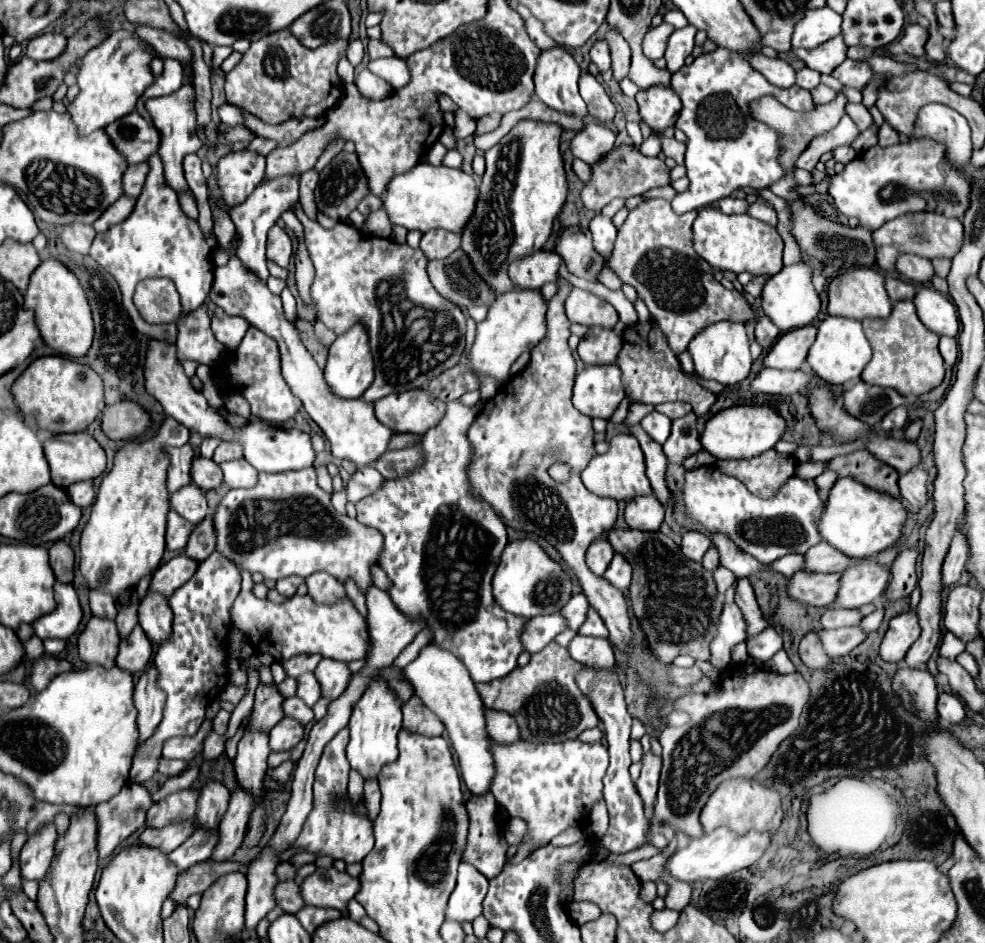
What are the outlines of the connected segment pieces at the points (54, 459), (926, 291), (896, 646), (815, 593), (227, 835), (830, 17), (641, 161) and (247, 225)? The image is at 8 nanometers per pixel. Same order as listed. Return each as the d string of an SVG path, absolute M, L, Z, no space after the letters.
M88 433L48 439L44 441L44 455L50 463L52 483L64 489L78 481L96 479L106 469L104 449Z
M922 285L914 297L914 305L920 321L930 331L948 337L958 335L958 311L948 295L936 291L932 285Z
M914 611L894 617L888 625L888 631L886 631L884 639L882 639L880 655L886 661L902 663L906 651L918 639L920 631L922 629L920 629L920 623L918 623L918 615Z
M804 571L796 573L788 585L788 593L792 599L798 599L806 605L814 607L832 607L836 603L836 595L840 589L842 573L820 573L820 575L804 575Z
M240 787L240 791L230 799L230 807L220 823L220 829L218 829L220 837L218 837L218 843L212 853L214 861L218 861L218 863L230 861L234 857L234 853L240 849L250 809L252 809L252 801L248 799L246 791Z
M830 7L812 9L796 25L796 31L792 37L792 47L804 47L804 49L818 47L842 33L840 23L842 23L842 17L836 11L832 11Z
M620 145L606 153L600 161L592 165L592 179L584 183L582 203L588 211L600 211L612 199L628 199L632 195L642 195L648 189L664 187L670 183L670 169L658 157L646 157L636 145Z
M300 173L280 175L276 179L268 179L260 187L256 187L254 195L250 195L240 207L236 207L236 211L228 211L230 219L236 225L236 233L238 233L236 255L242 261L242 265L264 283L270 277L268 265L266 265L266 235L268 235L270 227L278 221L278 217L284 211L290 211L294 203L298 203L298 189L300 189Z

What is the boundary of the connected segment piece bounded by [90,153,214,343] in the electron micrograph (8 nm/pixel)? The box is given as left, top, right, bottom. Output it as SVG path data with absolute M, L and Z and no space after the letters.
M158 153L148 159L150 173L146 177L142 195L136 201L134 211L122 223L110 227L106 233L98 233L92 247L90 257L98 261L120 285L122 299L126 311L132 315L132 323L136 329L150 339L176 343L178 327L176 323L166 325L150 325L140 315L132 303L132 291L136 289L138 281L148 277L170 277L176 283L176 289L182 299L182 311L194 311L208 298L214 280L214 266L210 259L210 247L200 231L198 221L190 219L180 203L178 195L172 187L168 187L164 177L164 163Z

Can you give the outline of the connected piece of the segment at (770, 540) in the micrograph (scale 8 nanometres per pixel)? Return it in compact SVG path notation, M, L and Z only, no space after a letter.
M716 465L686 471L682 485L682 513L690 521L700 523L706 533L722 533L730 537L744 553L762 563L772 563L790 553L804 553L820 543L816 531L816 517L824 509L814 481L800 477L788 479L774 497L762 499L746 489L736 477L724 475Z

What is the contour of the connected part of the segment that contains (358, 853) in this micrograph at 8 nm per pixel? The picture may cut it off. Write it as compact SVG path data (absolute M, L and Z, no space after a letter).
M344 727L326 747L322 753L322 759L316 769L316 779L314 779L314 807L292 843L292 849L296 851L308 851L318 857L332 857L332 859L342 859L346 865L362 861L374 847L374 833L372 833L372 823L366 819L366 815L358 815L354 811L344 809L344 793L348 787L348 773L350 765L346 759L346 743L348 743L348 727Z

